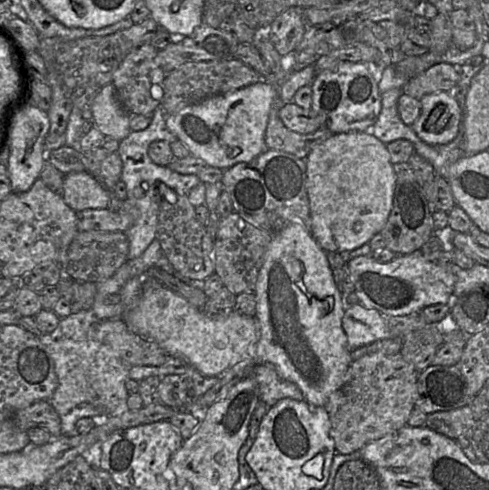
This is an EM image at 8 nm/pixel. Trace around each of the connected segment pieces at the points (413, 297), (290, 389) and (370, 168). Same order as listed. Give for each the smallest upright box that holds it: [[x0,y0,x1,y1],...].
[[346,252,456,316],[250,363,304,407],[305,132,396,253]]

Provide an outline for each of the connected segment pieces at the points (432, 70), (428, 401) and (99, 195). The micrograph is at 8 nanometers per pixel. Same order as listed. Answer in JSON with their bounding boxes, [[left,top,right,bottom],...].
[[403,63,459,100],[415,365,471,414],[60,170,110,212]]

